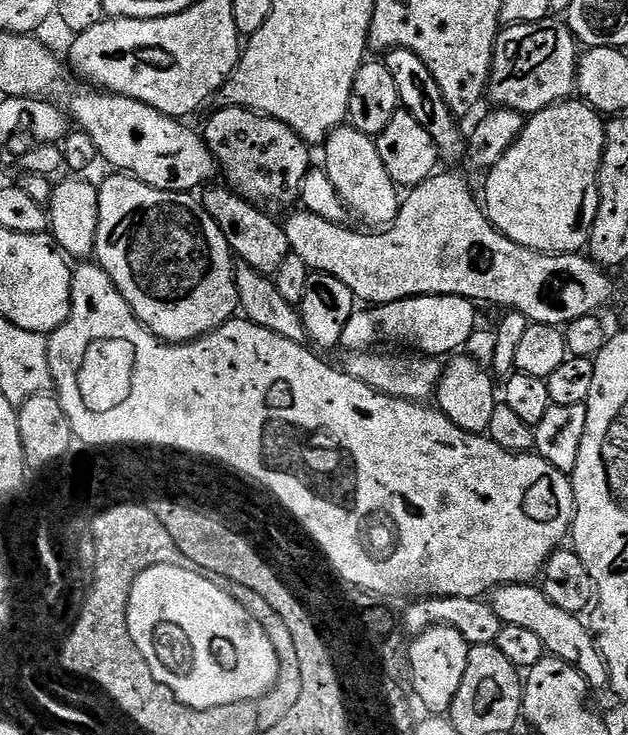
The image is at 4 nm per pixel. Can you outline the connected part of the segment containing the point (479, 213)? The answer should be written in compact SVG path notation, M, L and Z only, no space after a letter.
M437 171L429 180L424 180L421 184L411 189L400 201L400 213L396 215L396 221L380 230L364 230L368 232L355 232L348 228L347 223L335 224L326 222L326 218L318 218L318 214L297 210L289 214L282 220L282 227L290 252L302 258L308 267L309 273L321 272L330 274L338 278L338 282L346 282L350 290L355 294L357 301L363 302L368 306L375 306L384 303L398 302L400 299L408 299L411 296L442 296L458 295L473 302L485 300L488 304L501 304L501 309L521 312L525 318L534 324L554 324L557 326L567 326L571 320L577 320L583 316L591 316L599 313L599 308L604 308L612 300L612 280L607 271L601 268L595 260L584 254L549 254L546 252L535 252L532 248L524 248L521 244L516 244L510 238L506 238L489 222L487 211L482 207L481 201L472 193L472 188L468 185L468 180L464 176L459 176L456 172Z

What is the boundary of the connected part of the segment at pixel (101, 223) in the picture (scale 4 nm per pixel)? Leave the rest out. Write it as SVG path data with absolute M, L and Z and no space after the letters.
M112 174L104 181L99 181L98 187L98 234L96 235L95 259L100 267L110 274L114 286L126 298L130 310L139 318L159 340L169 344L186 344L189 340L196 340L199 336L205 336L215 328L221 328L226 321L237 315L240 303L238 302L238 290L236 289L236 269L234 267L234 253L222 230L218 230L218 222L206 214L203 203L193 193L171 192L170 190L158 190L154 186L146 186L146 182L137 180L135 176L127 174Z

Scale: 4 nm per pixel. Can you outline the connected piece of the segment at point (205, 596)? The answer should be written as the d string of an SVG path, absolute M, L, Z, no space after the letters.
M167 564L166 566L150 566L146 570L142 570L142 574L138 574L138 578L130 590L128 629L134 646L138 646L138 651L142 654L142 658L146 658L146 666L150 666L154 678L158 678L158 682L162 686L169 688L175 694L176 699L191 708L213 708L214 706L226 706L243 700L259 700L260 697L272 690L280 673L280 659L274 650L274 646L270 646L270 638L266 634L264 627L246 609L238 606L238 602L234 598L230 598L228 591L223 587L219 588L219 586L221 587L215 579L209 578L191 567L179 568L178 566Z

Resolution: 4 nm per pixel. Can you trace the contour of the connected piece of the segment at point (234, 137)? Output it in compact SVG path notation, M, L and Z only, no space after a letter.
M221 107L221 112L216 112L208 120L208 125L202 128L204 141L216 159L219 171L225 176L227 183L239 192L245 200L268 204L292 204L300 199L300 187L308 169L313 167L314 160L310 153L309 145L290 126L278 122L272 116L261 116L258 112L251 112L249 108Z

